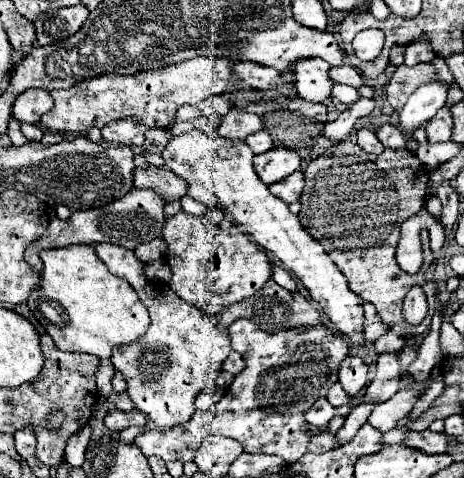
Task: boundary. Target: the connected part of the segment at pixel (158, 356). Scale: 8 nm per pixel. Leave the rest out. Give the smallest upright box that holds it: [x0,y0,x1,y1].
[95,244,233,428]

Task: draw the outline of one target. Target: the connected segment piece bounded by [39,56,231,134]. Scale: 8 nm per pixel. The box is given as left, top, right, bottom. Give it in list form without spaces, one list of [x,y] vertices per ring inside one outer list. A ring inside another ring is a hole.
[[[191,58],[173,66],[139,72],[133,76],[121,74],[101,74],[83,80],[67,90],[53,90],[51,96],[55,106],[41,116],[41,128],[53,134],[87,134],[89,128],[103,128],[107,122],[127,116],[137,116],[143,124],[151,128],[167,128],[175,110],[181,104],[196,104],[213,95],[223,94],[231,76],[231,60],[227,58]]]

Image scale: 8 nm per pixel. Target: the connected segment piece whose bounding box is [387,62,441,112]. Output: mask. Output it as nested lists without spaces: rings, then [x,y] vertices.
[[[421,62],[415,66],[397,66],[389,84],[387,84],[387,98],[391,102],[391,106],[399,112],[399,108],[403,108],[403,104],[407,102],[407,98],[423,84],[429,82],[441,82],[437,76],[437,70],[431,62]]]

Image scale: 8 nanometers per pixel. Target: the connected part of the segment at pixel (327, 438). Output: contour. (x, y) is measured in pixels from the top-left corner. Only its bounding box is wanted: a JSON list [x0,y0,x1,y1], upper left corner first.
[311,432,339,454]

